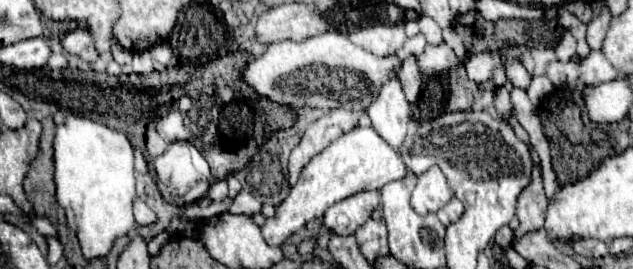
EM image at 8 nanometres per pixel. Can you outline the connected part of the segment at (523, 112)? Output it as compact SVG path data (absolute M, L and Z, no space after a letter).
M514 88L510 92L510 98L516 111L518 122L527 131L531 145L541 160L545 194L548 198L552 198L558 186L552 167L549 144L542 131L538 109L532 104L525 90Z

